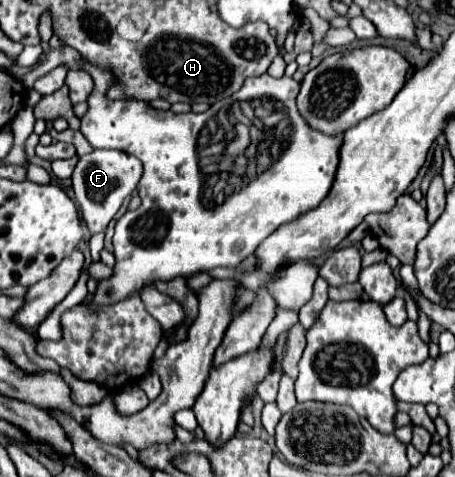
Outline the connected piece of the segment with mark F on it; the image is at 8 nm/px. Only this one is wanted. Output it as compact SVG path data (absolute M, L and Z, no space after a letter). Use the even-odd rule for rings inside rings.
M93 149L87 155L79 157L79 163L73 171L73 191L81 207L81 217L91 235L107 229L123 201L133 193L143 175L143 165L137 157L117 151L117 149Z

